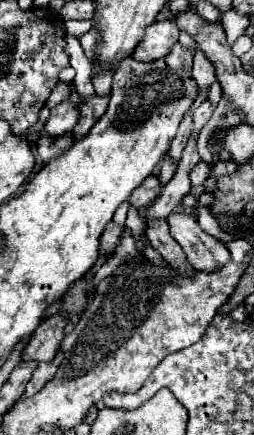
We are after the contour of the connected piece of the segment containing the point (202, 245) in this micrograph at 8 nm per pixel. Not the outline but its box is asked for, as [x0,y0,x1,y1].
[168,214,230,270]

